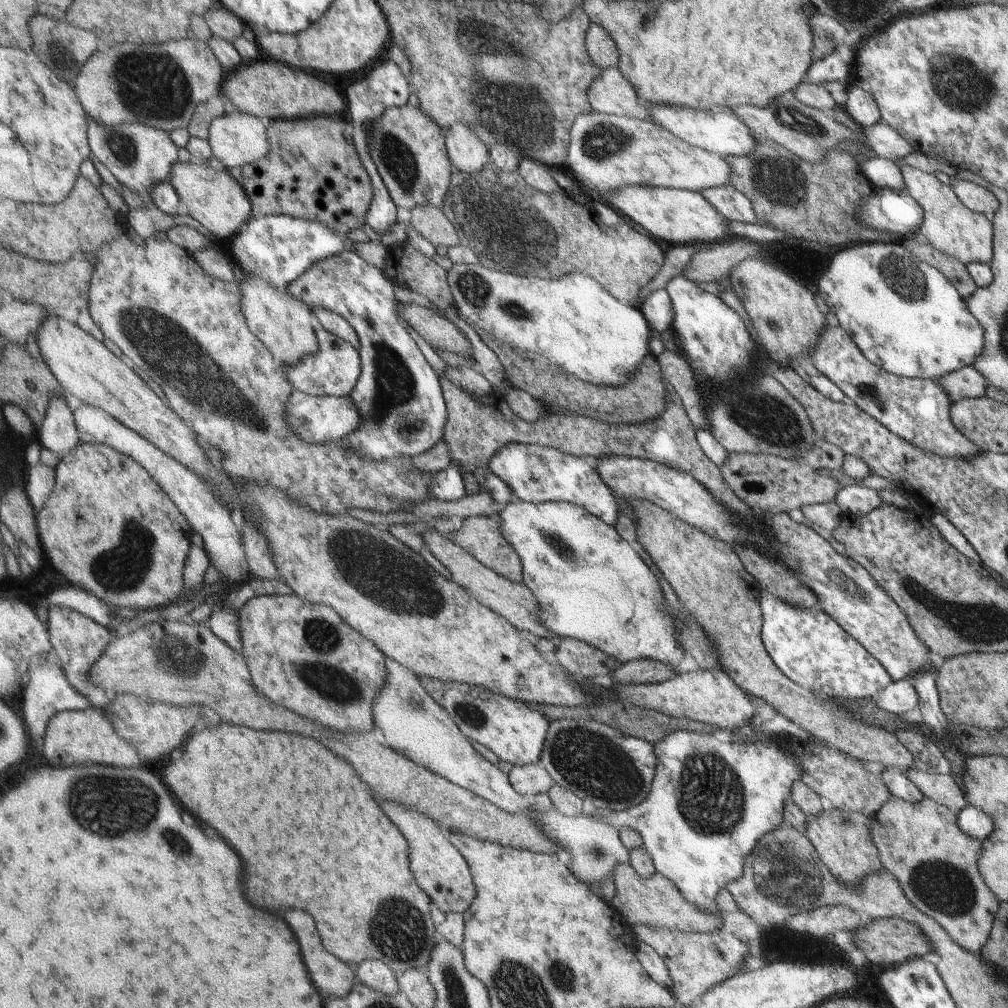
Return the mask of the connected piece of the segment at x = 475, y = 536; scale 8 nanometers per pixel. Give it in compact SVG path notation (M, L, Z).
M469 516L463 520L458 530L446 535L449 541L470 553L478 563L486 565L489 569L496 571L500 576L506 577L515 583L523 582L522 563L517 552L503 537L498 516Z

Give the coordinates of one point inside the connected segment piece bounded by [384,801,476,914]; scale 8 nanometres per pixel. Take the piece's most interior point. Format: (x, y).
(439, 868)

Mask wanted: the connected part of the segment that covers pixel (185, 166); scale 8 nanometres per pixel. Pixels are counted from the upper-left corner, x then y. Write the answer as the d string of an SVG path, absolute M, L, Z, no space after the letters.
M195 161L178 162L173 166L174 180L182 200L189 206L188 214L198 220L214 235L234 239L254 218L253 202L243 184L230 174L228 168L220 171L208 164Z

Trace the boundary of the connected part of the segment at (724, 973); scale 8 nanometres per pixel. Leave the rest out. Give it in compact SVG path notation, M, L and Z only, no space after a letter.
M636 924L636 934L642 943L650 945L667 964L675 986L670 989L680 1005L690 1006L694 998L703 994L726 980L728 976L744 971L745 956L752 950L734 933L712 931L707 933L684 932L670 930L664 927L655 927L647 924Z

